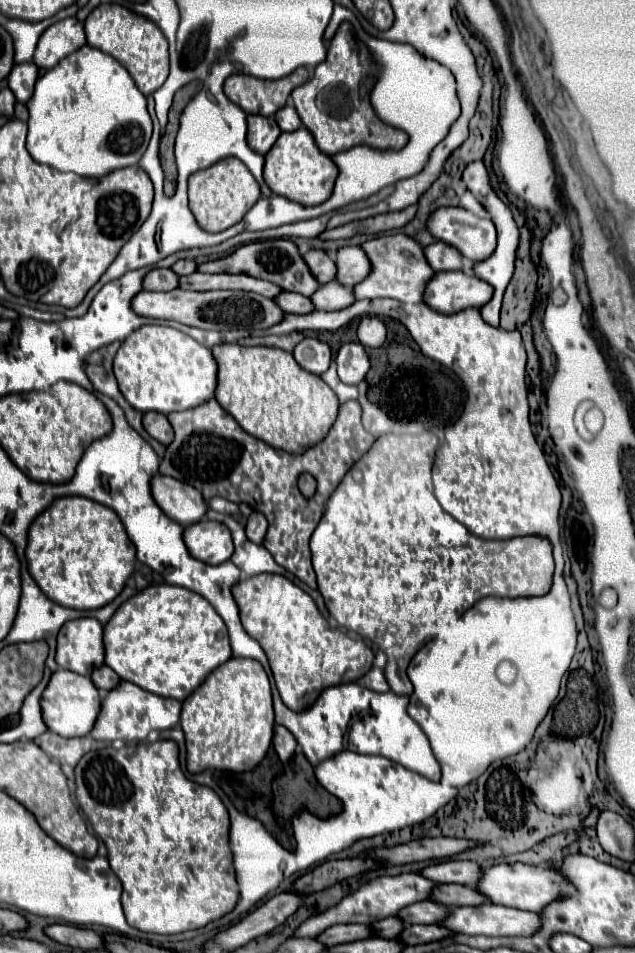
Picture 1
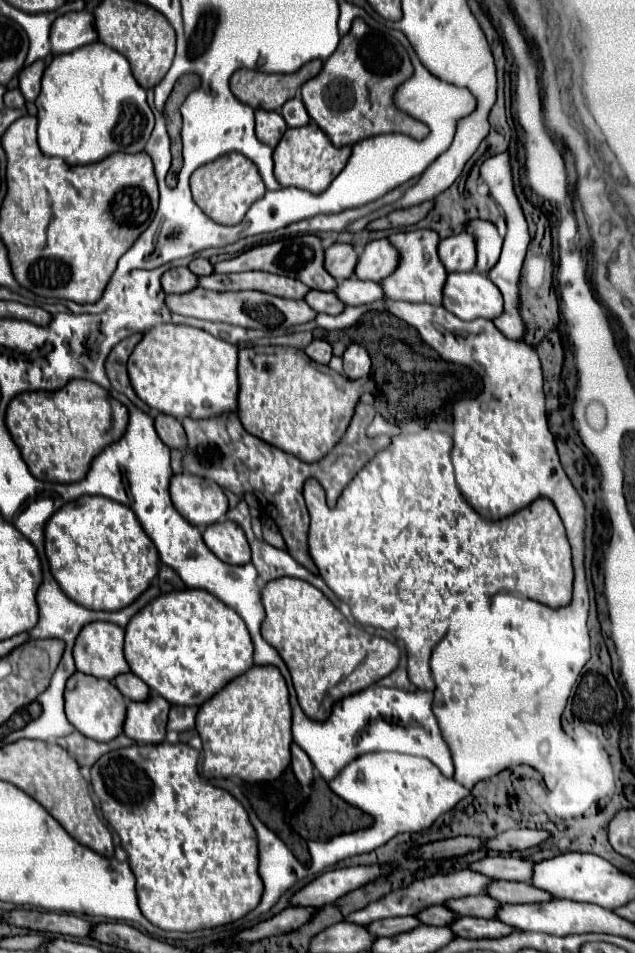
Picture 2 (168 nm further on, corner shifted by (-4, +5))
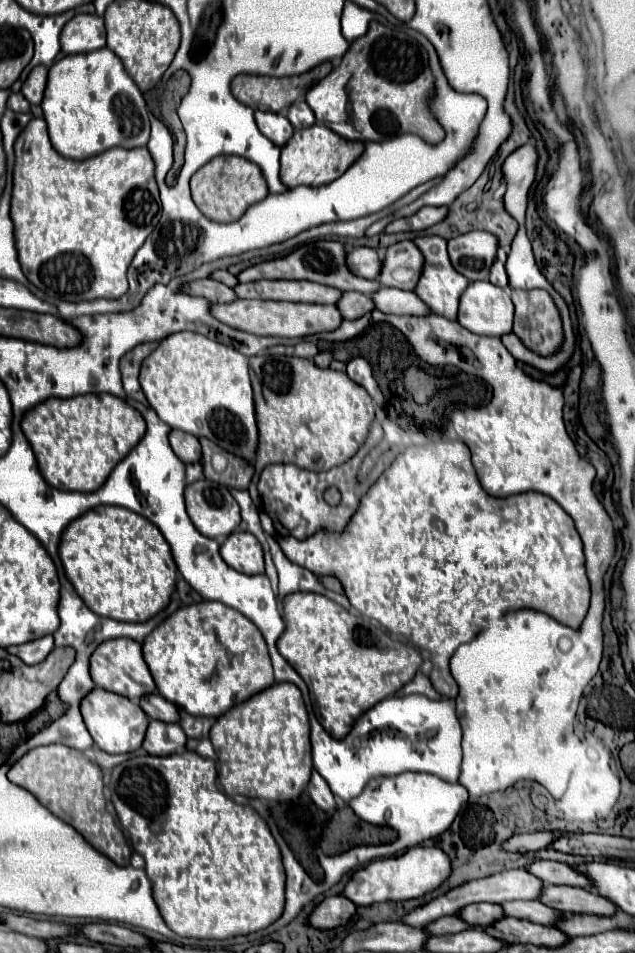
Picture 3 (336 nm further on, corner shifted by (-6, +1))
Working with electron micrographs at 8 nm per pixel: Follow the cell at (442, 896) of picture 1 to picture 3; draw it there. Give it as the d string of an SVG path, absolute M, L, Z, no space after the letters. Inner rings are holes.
M543 887L543 893L537 897L539 903L563 911L563 913L591 913L591 915L611 915L615 913L615 905L603 901L603 897L595 897L595 893L587 893L581 887Z

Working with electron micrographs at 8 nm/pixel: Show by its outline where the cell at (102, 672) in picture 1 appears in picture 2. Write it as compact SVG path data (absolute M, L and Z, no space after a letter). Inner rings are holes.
M123 673L115 677L115 685L129 701L147 701L151 695L151 689L133 673Z

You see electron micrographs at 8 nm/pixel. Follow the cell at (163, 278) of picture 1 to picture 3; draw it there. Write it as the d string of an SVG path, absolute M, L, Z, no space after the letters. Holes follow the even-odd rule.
M199 279L199 281L191 281L191 283L185 283L183 287L183 293L187 295L193 295L193 297L203 297L211 303L231 303L235 297L233 289L219 283L219 281L213 281L213 279Z

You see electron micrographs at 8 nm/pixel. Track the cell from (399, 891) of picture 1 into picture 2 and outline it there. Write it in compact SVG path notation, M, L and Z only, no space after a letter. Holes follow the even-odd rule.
M463 869L463 871L455 871L455 873L447 873L447 875L433 875L433 877L425 877L425 879L419 879L415 881L413 885L405 887L405 889L399 889L399 891L393 891L389 895L385 895L383 899L379 901L373 901L369 903L365 909L361 911L355 911L347 917L347 921L355 921L355 923L373 923L373 921L381 921L381 919L389 919L389 917L403 917L403 915L417 915L421 913L421 909L427 909L431 905L441 905L449 899L461 899L461 897L467 897L467 895L477 895L477 893L485 893L487 891L487 885L491 885L495 879L491 877L485 877L477 871L471 871L471 869Z

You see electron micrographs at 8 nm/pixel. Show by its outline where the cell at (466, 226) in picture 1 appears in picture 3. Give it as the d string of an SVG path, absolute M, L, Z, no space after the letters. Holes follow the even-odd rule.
M495 259L495 261L493 261L493 265L491 265L489 281L491 281L493 285L503 287L503 289L507 287L507 273L505 273L505 267L503 267L503 263L501 263L499 259Z

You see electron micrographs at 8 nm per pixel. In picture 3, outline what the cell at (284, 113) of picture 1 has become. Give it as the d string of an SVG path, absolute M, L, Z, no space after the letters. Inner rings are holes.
M295 101L295 105L289 107L287 119L291 121L291 125L293 125L295 129L305 129L305 127L309 127L309 125L315 123L313 111L305 105L305 101Z

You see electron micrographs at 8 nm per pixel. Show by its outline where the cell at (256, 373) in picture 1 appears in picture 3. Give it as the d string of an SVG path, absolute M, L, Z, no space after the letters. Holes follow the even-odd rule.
M255 355L249 359L251 371L251 385L255 397L255 417L259 429L259 445L257 445L257 459L255 459L255 475L248 491L253 503L261 508L261 498L257 490L259 475L269 463L295 463L309 471L327 471L331 467L341 465L343 461L351 459L359 445L365 441L369 433L369 425L375 417L375 407L369 393L355 385L345 373L333 369L321 369L313 361L301 357L285 357L285 355Z

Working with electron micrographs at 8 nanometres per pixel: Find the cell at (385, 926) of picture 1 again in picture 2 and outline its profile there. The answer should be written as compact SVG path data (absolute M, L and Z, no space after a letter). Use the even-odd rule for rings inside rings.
M433 905L417 915L423 925L451 925L457 919L457 913L453 913L445 905Z

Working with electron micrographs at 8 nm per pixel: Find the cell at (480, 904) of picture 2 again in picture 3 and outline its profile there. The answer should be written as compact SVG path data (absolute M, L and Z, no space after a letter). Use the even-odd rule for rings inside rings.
M507 901L507 903L501 903L501 909L505 917L525 919L525 921L539 923L539 925L551 925L553 919L561 915L559 911L545 907L539 901Z

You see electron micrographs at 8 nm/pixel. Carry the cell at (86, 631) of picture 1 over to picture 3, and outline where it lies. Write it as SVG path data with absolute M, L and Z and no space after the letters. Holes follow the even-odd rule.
M127 637L103 641L93 651L93 655L89 659L89 673L91 673L91 679L97 687L103 687L107 691L115 691L115 693L125 695L133 701L139 701L139 697L143 697L147 693L155 693L155 683L153 683L151 673L143 661L143 655L141 655L141 643L127 639Z

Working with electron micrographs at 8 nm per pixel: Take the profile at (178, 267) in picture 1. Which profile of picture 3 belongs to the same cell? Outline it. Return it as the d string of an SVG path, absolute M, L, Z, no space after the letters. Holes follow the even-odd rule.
M217 269L217 271L213 271L213 273L211 273L211 279L219 281L219 283L223 283L223 285L227 285L227 287L235 287L235 285L237 285L237 279L235 279L235 275L231 275L229 271L223 271L223 269Z

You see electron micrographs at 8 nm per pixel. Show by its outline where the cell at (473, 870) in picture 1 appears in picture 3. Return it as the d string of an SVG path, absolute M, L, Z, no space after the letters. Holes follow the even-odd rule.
M533 861L523 867L527 873L539 877L547 885L571 885L571 887L585 887L587 883L579 873L571 873L571 865L555 863L555 861Z

